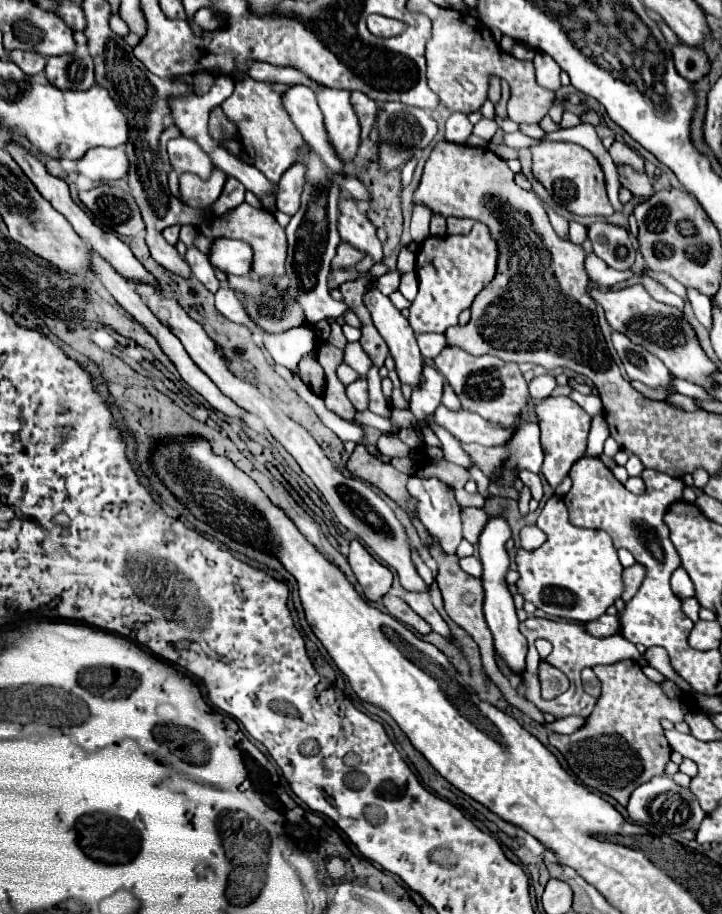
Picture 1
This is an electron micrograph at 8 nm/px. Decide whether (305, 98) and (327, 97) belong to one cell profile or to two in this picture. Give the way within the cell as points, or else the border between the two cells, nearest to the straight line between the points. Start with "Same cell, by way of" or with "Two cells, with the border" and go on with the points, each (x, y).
Two cells, with the border (315, 91), (316, 100), (323, 114), (330, 142), (335, 151), (340, 155), (340, 158), (350, 164)

